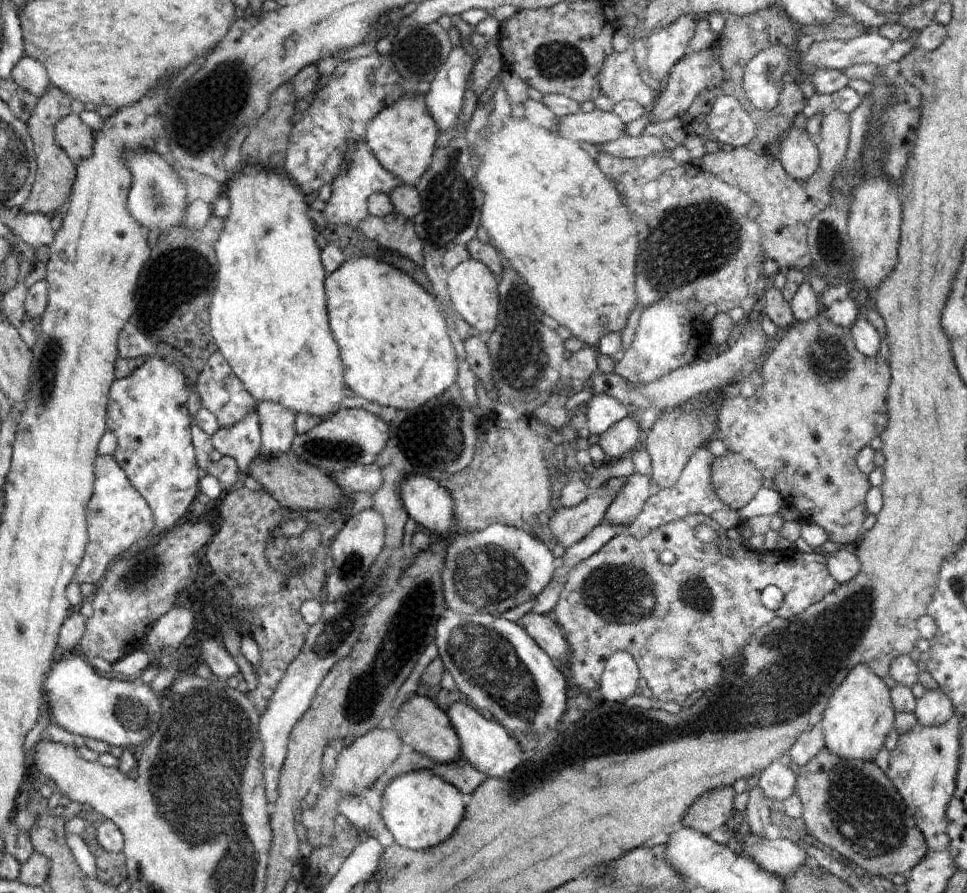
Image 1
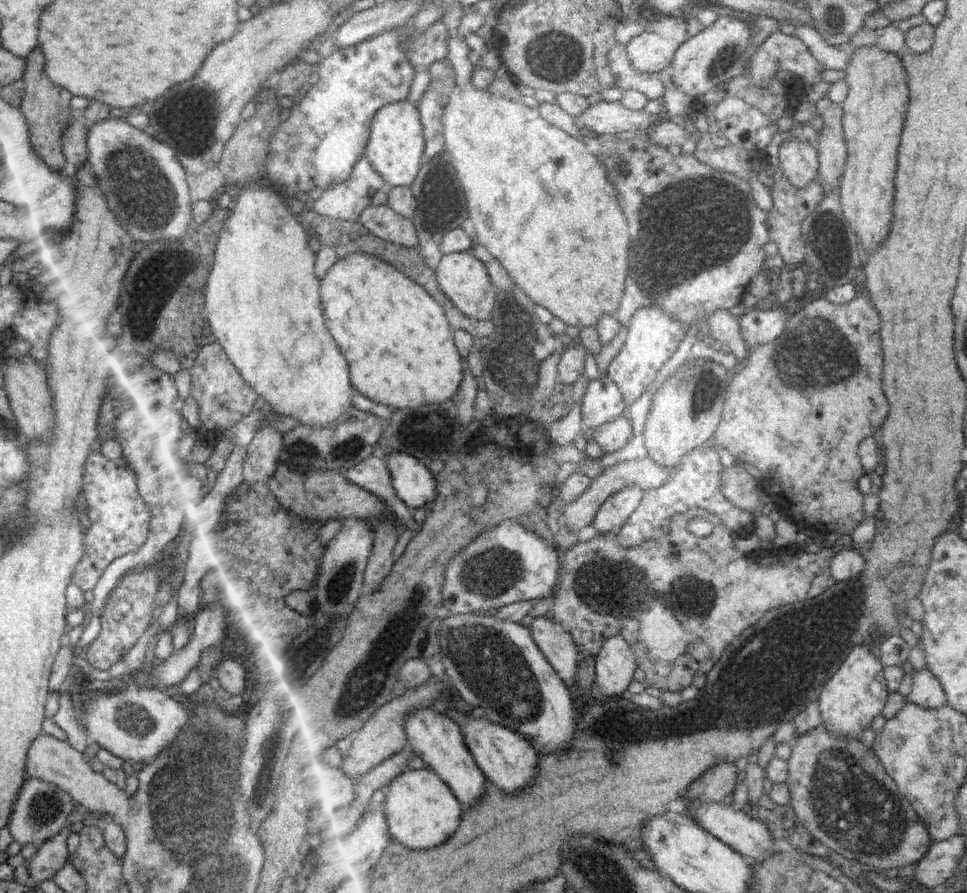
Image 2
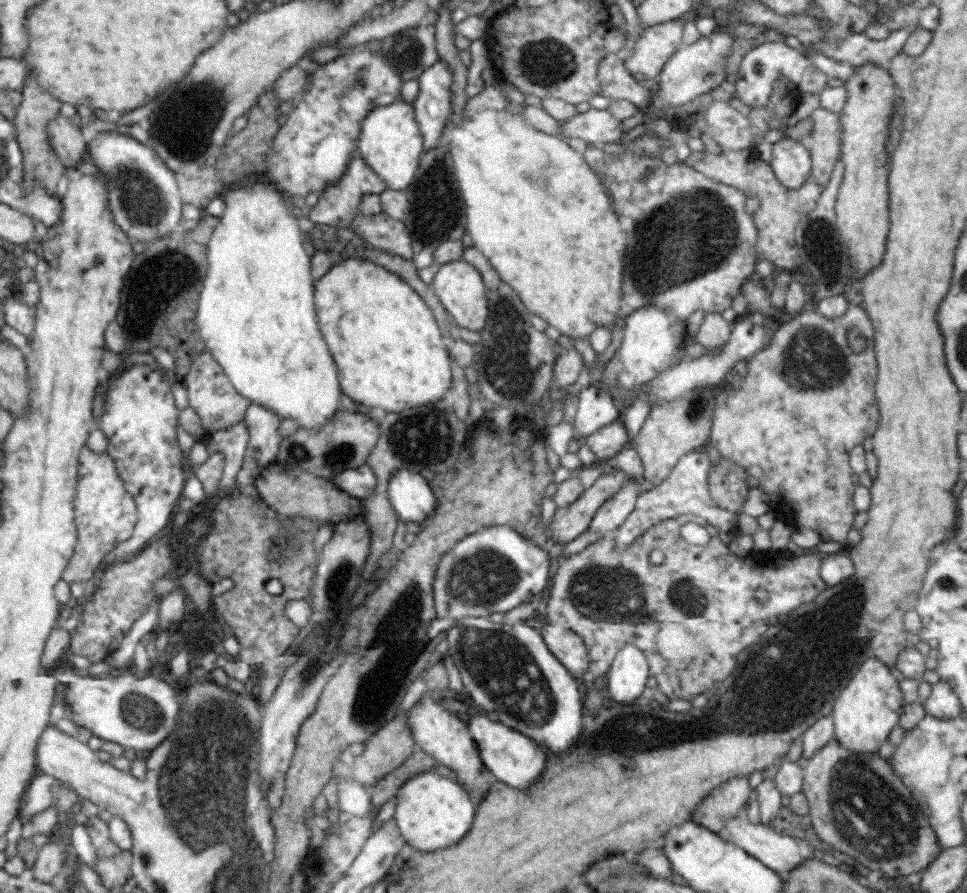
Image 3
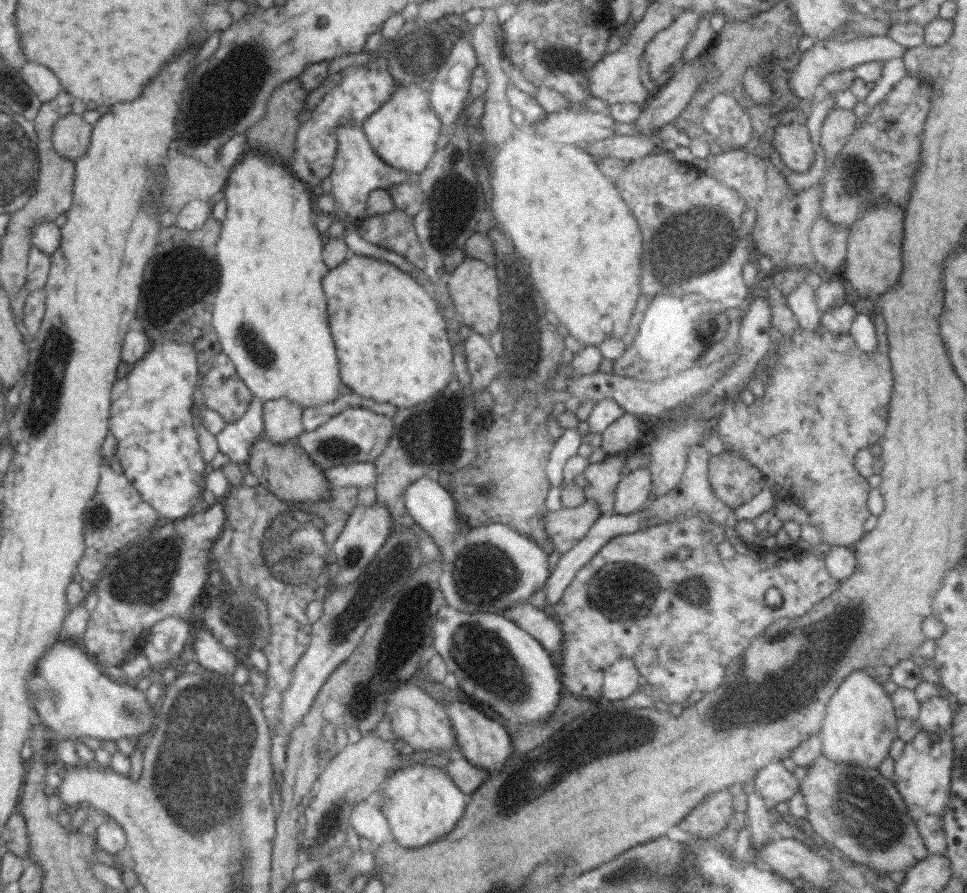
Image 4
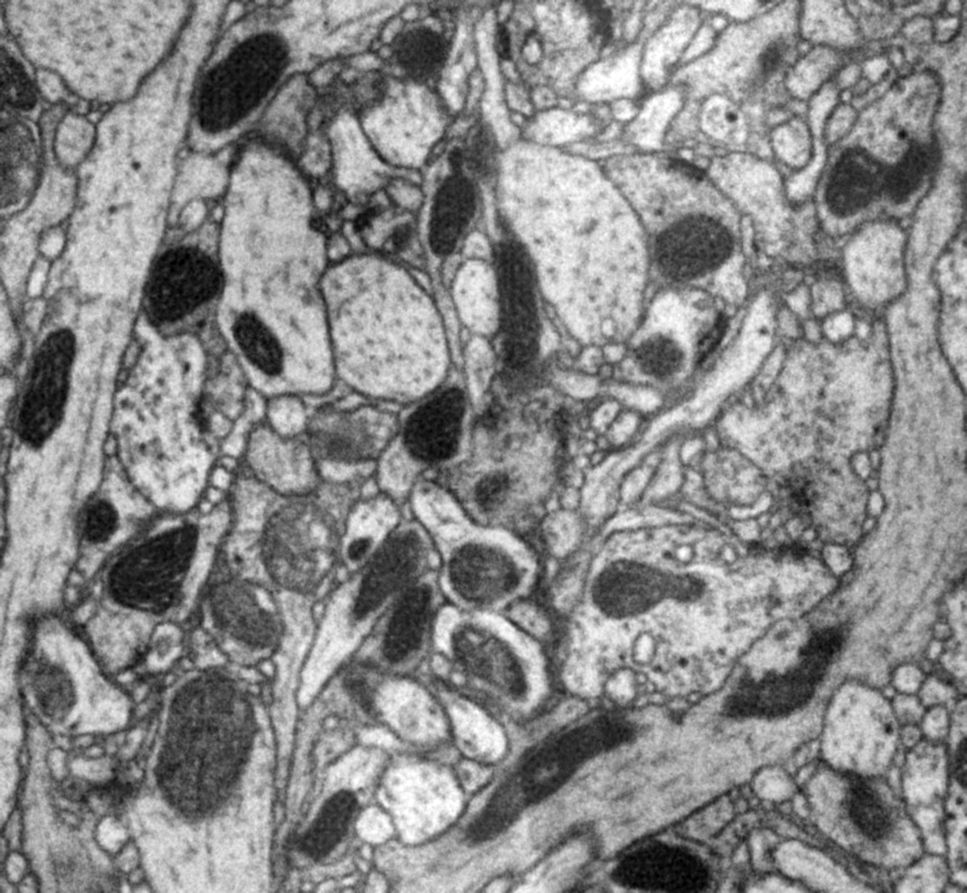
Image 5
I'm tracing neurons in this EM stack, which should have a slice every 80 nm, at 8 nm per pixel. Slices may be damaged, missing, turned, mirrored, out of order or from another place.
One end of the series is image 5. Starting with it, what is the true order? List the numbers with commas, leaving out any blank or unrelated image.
5, 4, 1, 3, 2

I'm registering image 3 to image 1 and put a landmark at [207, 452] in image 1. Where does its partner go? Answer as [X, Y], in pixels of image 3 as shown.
[197, 452]

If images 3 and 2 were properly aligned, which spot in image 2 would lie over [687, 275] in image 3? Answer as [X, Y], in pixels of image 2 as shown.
[694, 268]

